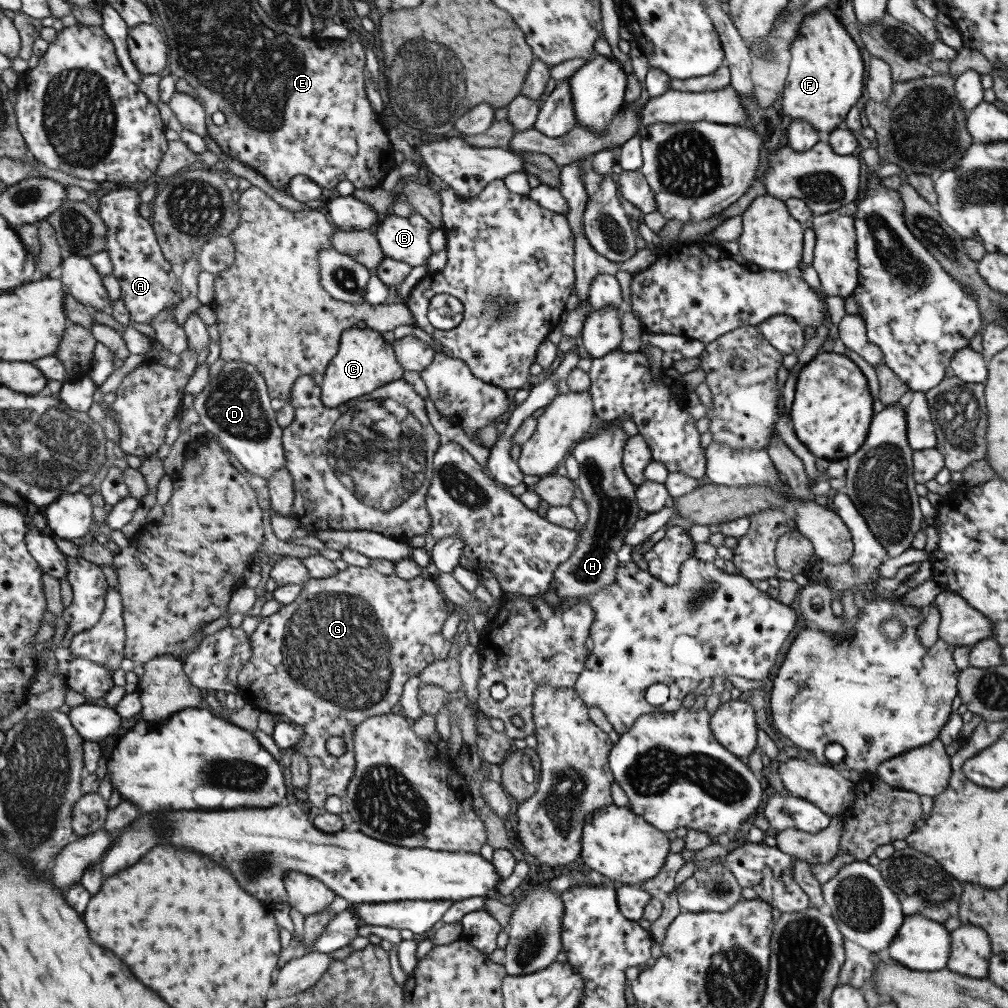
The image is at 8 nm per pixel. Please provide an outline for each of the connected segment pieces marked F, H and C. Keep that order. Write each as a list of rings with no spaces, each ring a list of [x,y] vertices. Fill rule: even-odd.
[[[828,7],[805,14],[789,44],[790,60],[781,93],[781,114],[803,119],[823,136],[842,125],[847,111],[863,90],[863,60],[857,44]]]
[[[608,423],[596,424],[592,437],[586,436],[571,450],[578,464],[578,477],[575,479],[581,498],[587,507],[587,521],[579,530],[575,549],[565,561],[553,571],[553,592],[559,602],[565,604],[575,598],[581,600],[607,588],[615,580],[617,559],[615,552],[623,545],[623,536],[639,516],[639,506],[635,503],[635,486],[629,482],[621,468],[623,445],[627,436],[619,427]]]
[[[351,327],[343,330],[335,356],[329,360],[322,374],[320,400],[325,408],[337,408],[352,398],[371,394],[379,386],[403,376],[401,365],[395,360],[392,346],[381,338],[381,333],[369,327]]]

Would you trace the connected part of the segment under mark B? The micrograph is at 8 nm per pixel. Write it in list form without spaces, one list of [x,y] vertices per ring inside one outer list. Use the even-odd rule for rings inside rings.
[[[389,212],[373,229],[383,255],[405,262],[409,267],[424,266],[431,256],[427,243],[433,226],[419,214],[399,217]]]

